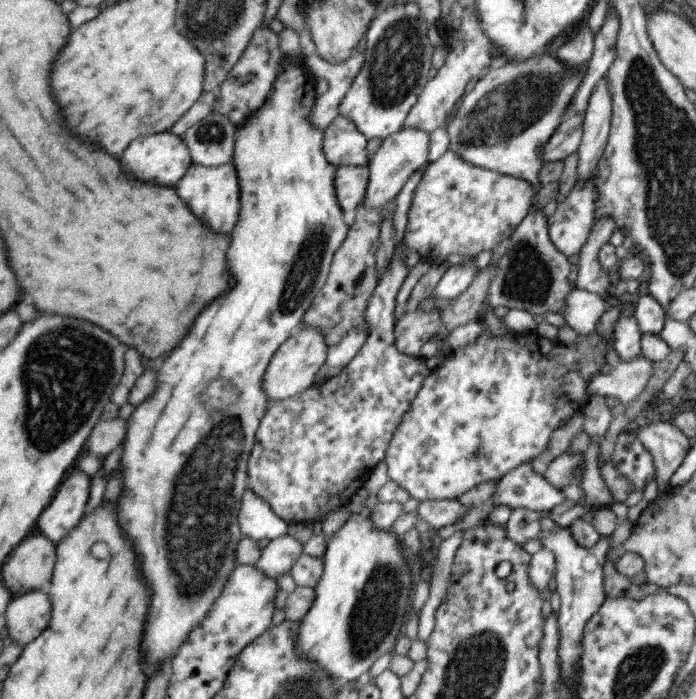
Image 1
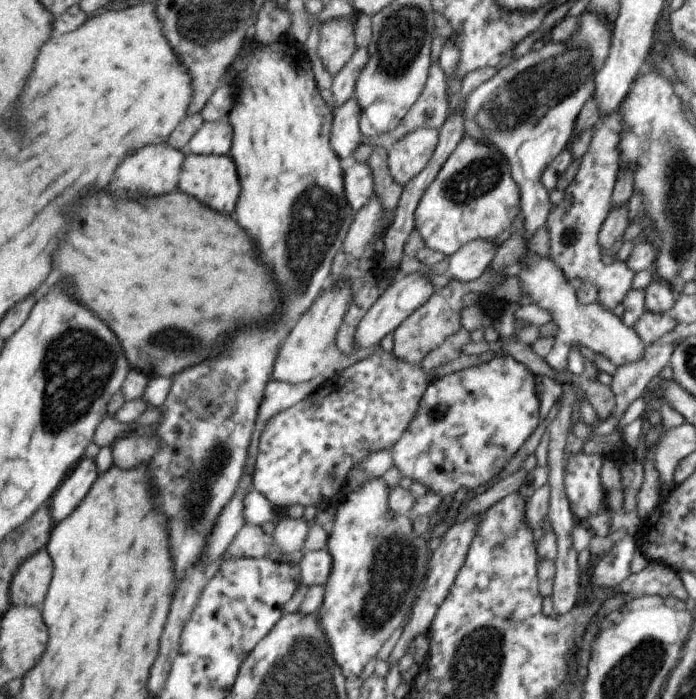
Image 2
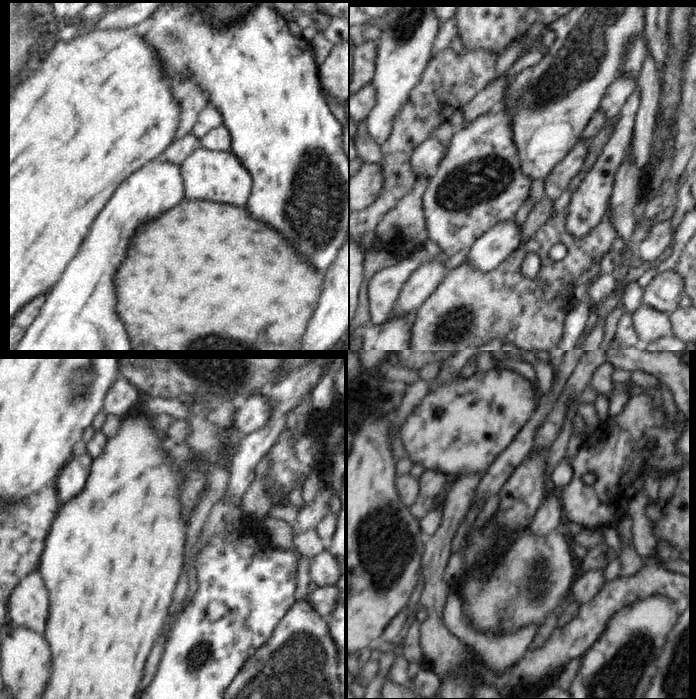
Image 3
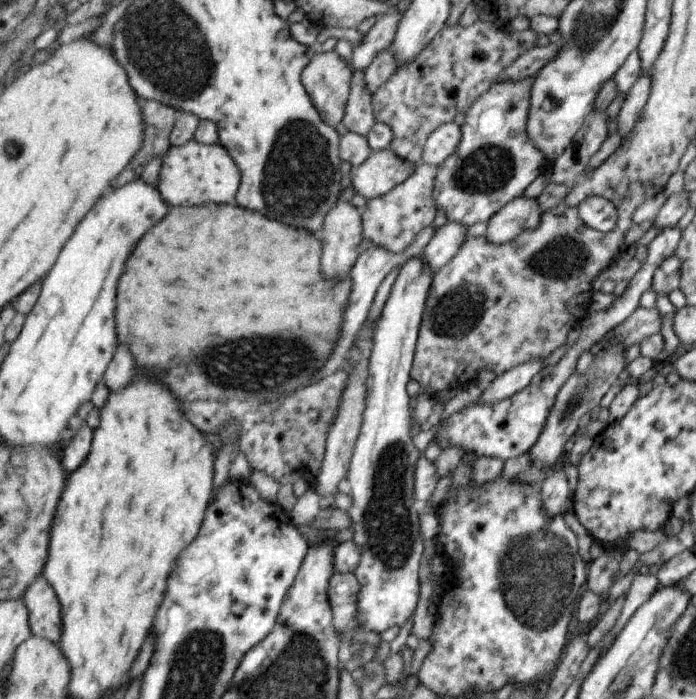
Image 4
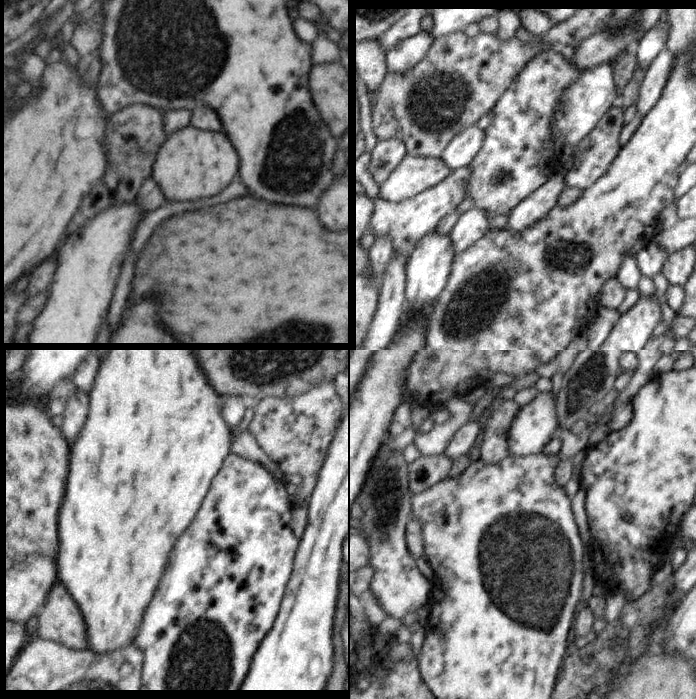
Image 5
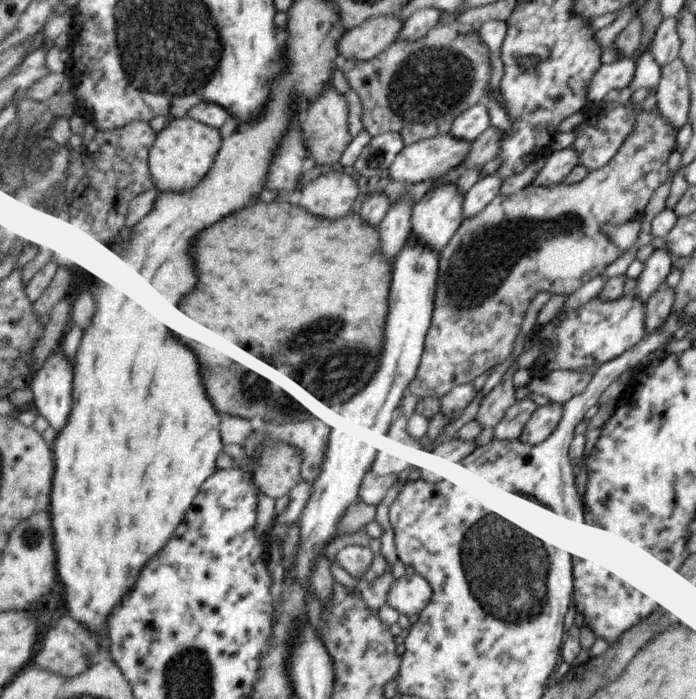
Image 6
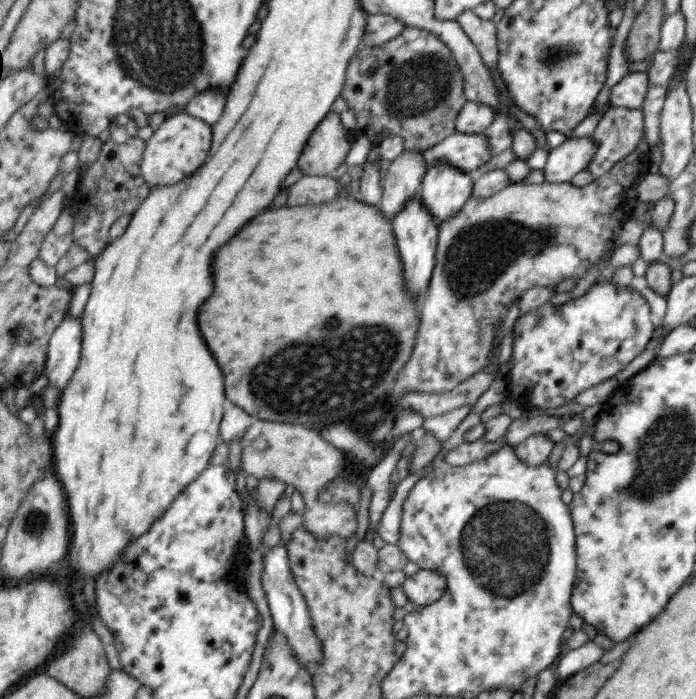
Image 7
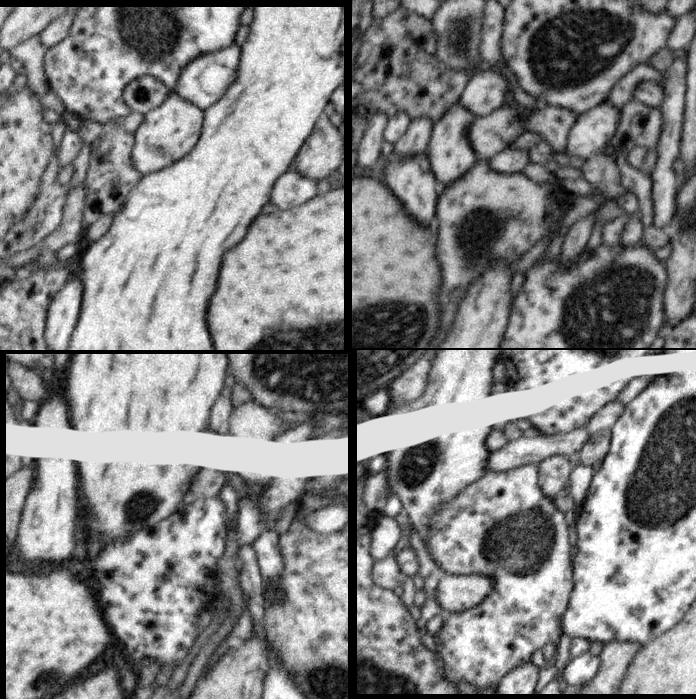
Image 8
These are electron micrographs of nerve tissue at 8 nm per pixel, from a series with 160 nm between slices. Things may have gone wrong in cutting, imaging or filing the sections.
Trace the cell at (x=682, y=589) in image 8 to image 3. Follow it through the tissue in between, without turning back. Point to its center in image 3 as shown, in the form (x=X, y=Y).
(x=618, y=469)

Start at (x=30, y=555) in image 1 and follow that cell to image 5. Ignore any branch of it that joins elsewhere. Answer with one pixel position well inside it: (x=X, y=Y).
(x=61, y=620)

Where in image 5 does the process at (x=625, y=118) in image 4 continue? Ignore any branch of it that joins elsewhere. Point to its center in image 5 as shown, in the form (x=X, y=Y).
(x=655, y=77)

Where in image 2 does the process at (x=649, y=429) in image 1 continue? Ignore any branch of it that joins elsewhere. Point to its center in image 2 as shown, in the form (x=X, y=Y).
(x=684, y=440)

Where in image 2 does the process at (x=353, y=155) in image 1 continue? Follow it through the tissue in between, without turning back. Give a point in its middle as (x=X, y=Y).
(x=347, y=136)

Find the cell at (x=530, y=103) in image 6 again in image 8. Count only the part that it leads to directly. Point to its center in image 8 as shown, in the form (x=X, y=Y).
(x=568, y=34)

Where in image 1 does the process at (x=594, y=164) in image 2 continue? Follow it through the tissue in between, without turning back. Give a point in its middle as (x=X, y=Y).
(x=569, y=227)

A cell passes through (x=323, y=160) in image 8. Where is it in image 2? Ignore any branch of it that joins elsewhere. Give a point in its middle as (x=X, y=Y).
(x=337, y=46)

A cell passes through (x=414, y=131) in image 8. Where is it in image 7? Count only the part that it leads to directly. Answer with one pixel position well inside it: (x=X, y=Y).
(x=405, y=177)

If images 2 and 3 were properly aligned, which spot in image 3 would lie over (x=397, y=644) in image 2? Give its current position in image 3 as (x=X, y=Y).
(x=389, y=642)

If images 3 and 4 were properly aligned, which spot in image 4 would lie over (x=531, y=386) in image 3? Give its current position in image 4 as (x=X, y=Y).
(x=539, y=388)

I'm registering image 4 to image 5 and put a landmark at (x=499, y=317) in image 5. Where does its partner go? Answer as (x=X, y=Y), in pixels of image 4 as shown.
(x=491, y=308)

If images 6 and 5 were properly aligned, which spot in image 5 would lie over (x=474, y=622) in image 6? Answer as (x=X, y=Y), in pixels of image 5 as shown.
(x=479, y=615)

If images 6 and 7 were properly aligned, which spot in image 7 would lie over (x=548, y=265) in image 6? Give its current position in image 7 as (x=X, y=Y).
(x=543, y=273)

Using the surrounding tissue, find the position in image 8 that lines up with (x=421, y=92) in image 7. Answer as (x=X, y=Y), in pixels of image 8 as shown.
(x=423, y=74)

